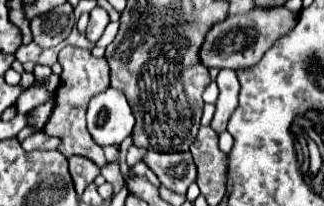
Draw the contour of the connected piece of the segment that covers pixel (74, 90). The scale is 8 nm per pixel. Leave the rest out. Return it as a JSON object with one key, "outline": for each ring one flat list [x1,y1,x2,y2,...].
{"outline":[[64,47,58,55,58,63,62,65,62,75,60,75,60,85,58,85,56,99,54,99,56,105,54,105,54,111,52,111,44,131,48,135,62,139,58,151,62,151,66,157,82,155,82,157,92,159,98,167,102,167,106,163,106,157,102,153,100,145,94,143,94,139,90,137,90,133,86,129,86,107,94,95,98,95,110,87,108,63,106,63,106,59,96,59,90,55,90,51,78,49,78,47]]}

